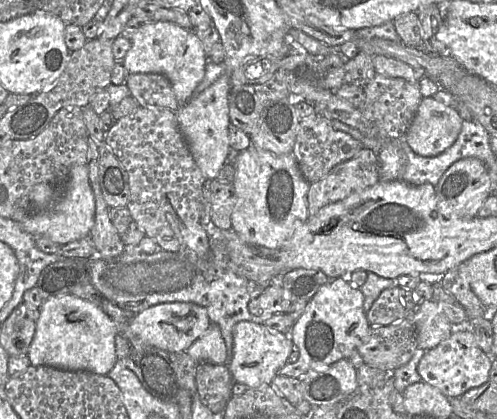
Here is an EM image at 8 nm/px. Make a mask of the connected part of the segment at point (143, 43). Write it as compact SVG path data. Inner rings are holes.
M166 21L143 23L131 38L131 48L122 64L129 74L156 73L164 75L181 105L191 100L191 94L205 75L207 55L193 30Z

